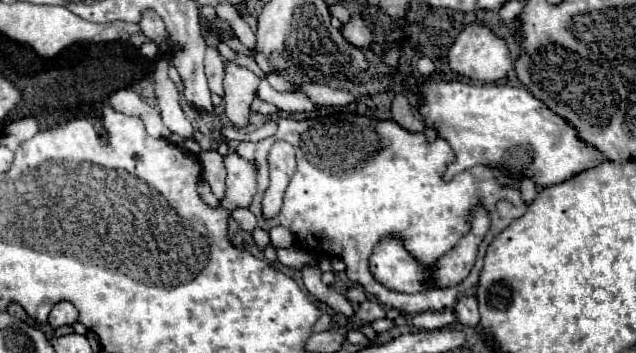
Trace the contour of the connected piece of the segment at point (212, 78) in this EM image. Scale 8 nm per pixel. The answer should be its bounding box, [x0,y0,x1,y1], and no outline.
[206,48,224,96]

